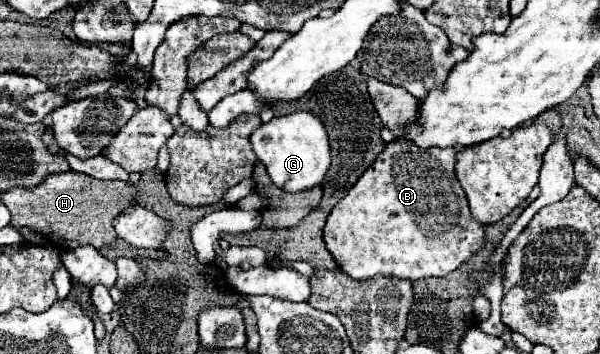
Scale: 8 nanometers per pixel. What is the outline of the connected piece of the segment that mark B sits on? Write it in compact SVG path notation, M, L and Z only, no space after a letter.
M396 139L376 157L364 171L348 195L336 203L324 227L324 241L334 255L338 267L354 279L370 279L374 275L394 275L416 281L422 277L444 277L466 263L486 243L484 227L470 215L464 189L456 173L456 149L432 147L422 149L406 139Z

